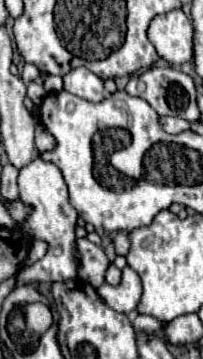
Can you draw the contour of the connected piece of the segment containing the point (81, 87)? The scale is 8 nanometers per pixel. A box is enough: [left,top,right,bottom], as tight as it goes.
[65,67,105,103]

